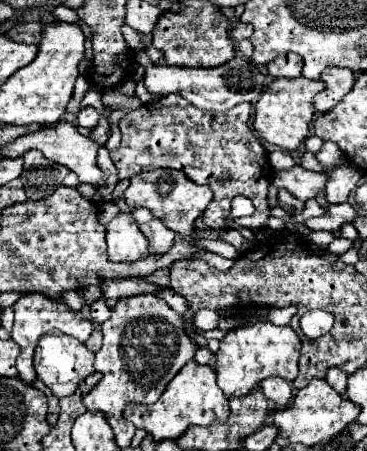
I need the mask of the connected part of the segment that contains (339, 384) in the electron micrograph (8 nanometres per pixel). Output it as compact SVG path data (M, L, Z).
M329 368L327 370L327 376L325 376L325 380L343 396L345 394L345 386L347 386L347 374L345 372L341 372L339 368Z

